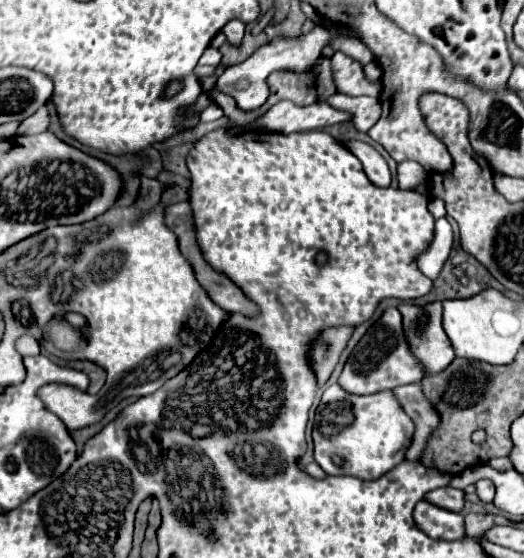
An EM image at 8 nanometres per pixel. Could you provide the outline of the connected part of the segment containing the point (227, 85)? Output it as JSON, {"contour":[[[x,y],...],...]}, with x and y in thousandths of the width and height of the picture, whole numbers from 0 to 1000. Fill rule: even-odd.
{"contour":[[[599,50],[592,61],[580,61],[580,65],[573,65],[573,68],[546,68],[546,72],[542,72],[542,68],[527,68],[527,72],[519,72],[515,79],[496,82],[469,111],[450,115],[450,118],[435,118],[435,122],[427,125],[427,133],[416,140],[416,147],[412,147],[408,158],[412,158],[416,165],[424,165],[424,168],[447,172],[462,197],[485,197],[485,194],[500,190],[500,186],[508,183],[508,176],[511,176],[511,165],[496,165],[496,161],[504,158],[508,136],[511,136],[515,129],[531,129],[531,125],[588,129],[588,125],[599,118],[599,111],[607,108],[611,90],[626,79],[626,72],[630,72],[630,61],[626,61],[626,54],[618,54],[618,50]],[[462,140],[473,143],[473,154],[458,161],[458,158],[454,158],[454,147],[458,147]]]}

